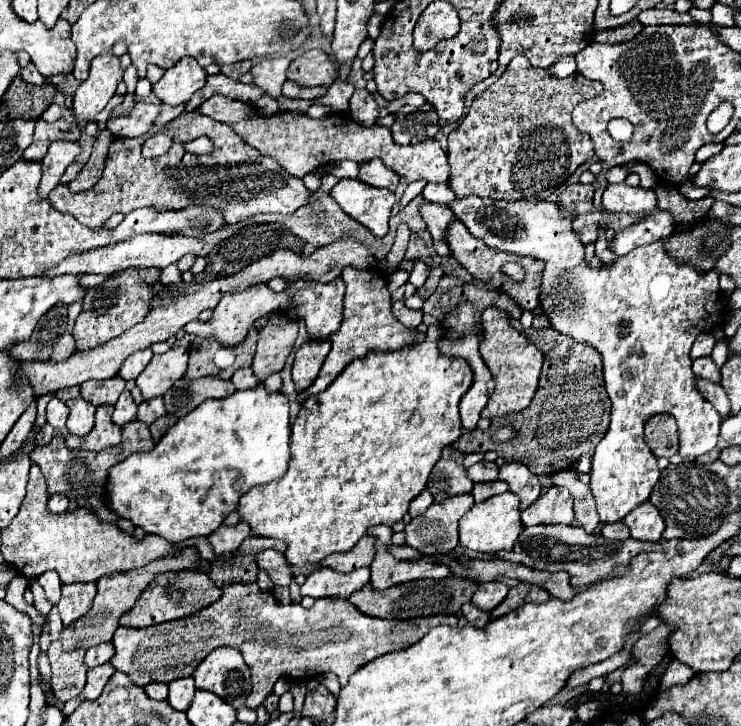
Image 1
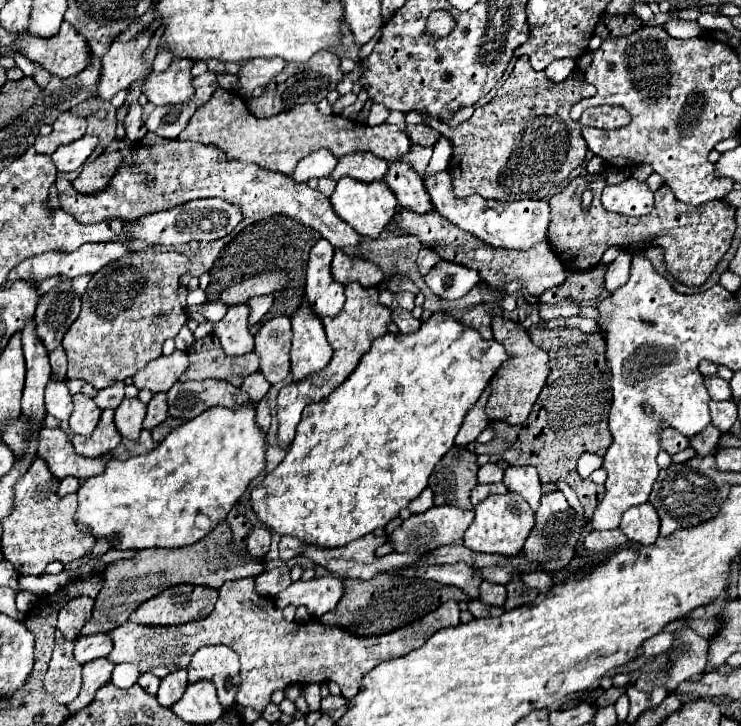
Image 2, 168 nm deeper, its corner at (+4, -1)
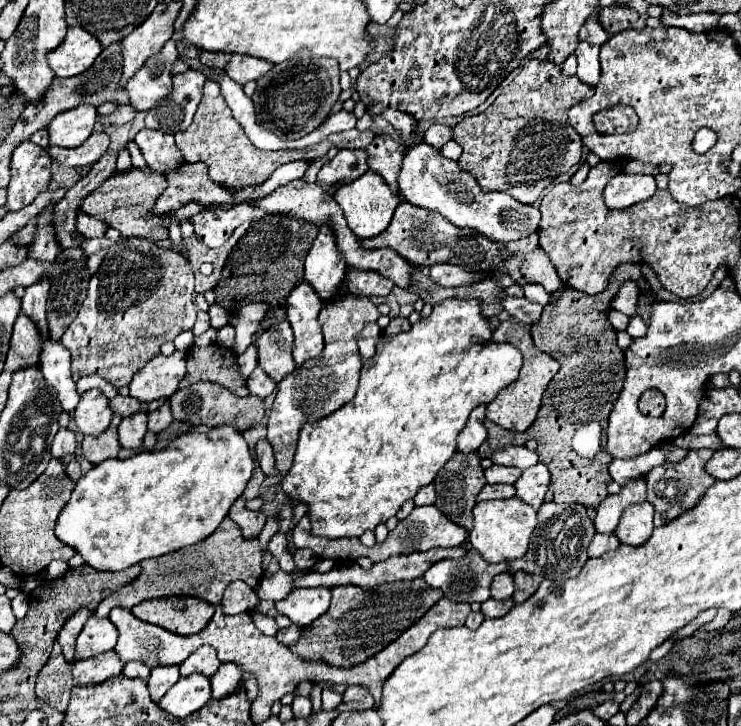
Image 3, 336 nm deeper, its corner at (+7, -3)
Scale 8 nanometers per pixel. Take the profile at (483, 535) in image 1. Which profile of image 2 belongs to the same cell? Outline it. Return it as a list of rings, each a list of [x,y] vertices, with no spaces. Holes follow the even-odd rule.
[[[508,492],[504,496],[488,496],[474,508],[474,512],[476,518],[464,534],[464,546],[468,546],[472,552],[516,556],[522,550],[530,530],[534,528],[534,510],[520,494]]]

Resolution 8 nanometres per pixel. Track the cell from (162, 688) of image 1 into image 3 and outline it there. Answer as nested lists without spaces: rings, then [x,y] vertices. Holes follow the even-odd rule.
[[[129,662],[129,664],[125,664],[123,674],[125,674],[127,678],[139,678],[139,680],[147,682],[151,670],[149,670],[145,664],[141,664],[141,662]]]

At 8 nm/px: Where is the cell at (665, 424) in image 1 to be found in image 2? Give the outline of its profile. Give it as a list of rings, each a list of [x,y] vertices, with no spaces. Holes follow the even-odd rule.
[[[668,428],[668,430],[662,432],[662,442],[660,442],[660,446],[662,446],[662,450],[666,450],[668,454],[676,454],[676,452],[688,448],[688,438],[686,438],[684,434]]]

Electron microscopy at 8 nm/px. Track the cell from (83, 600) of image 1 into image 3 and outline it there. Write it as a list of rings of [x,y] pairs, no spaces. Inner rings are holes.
[[[81,608],[81,610],[77,610],[75,614],[71,614],[71,616],[67,618],[67,622],[61,626],[61,630],[59,630],[59,634],[57,634],[57,642],[61,644],[67,662],[73,660],[75,638],[77,638],[77,634],[81,632],[81,628],[85,626],[85,622],[87,622],[87,618],[89,618],[91,614],[93,614],[93,612],[91,612],[89,608]]]

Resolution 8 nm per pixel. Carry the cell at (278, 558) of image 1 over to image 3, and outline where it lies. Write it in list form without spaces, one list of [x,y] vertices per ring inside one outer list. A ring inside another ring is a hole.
[[[239,498],[239,500],[231,506],[229,518],[239,526],[241,534],[243,534],[245,538],[257,538],[259,532],[261,532],[263,526],[265,526],[265,520],[267,520],[265,514],[261,514],[261,512],[249,512],[249,510],[245,508],[245,498]]]

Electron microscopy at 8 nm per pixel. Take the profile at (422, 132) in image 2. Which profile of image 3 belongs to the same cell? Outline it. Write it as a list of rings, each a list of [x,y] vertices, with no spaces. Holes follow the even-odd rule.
[[[433,124],[433,126],[429,126],[429,128],[425,130],[425,134],[423,134],[423,142],[429,144],[429,146],[433,146],[433,148],[437,148],[437,150],[439,150],[447,140],[451,140],[451,128],[445,126],[445,124]]]

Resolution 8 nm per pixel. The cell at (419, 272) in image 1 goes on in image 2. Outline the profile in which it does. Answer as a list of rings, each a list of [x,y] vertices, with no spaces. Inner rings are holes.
[[[440,260],[426,276],[424,276],[428,288],[446,300],[456,300],[468,294],[480,280],[478,272],[448,260]]]

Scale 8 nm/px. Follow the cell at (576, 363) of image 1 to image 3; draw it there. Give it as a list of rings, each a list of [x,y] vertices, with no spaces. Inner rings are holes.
[[[619,264],[607,288],[599,294],[583,294],[571,286],[567,286],[557,300],[549,302],[544,306],[541,320],[531,326],[533,342],[539,350],[551,354],[559,364],[559,372],[549,382],[543,402],[539,408],[539,414],[535,422],[529,426],[529,430],[511,432],[501,426],[497,426],[491,420],[485,420],[485,428],[489,432],[489,448],[501,450],[509,444],[525,444],[527,440],[537,440],[537,456],[539,462],[543,462],[551,472],[549,492],[553,492],[553,502],[565,502],[565,504],[583,504],[585,508],[597,508],[601,500],[607,496],[607,482],[611,480],[607,472],[607,464],[613,460],[605,446],[593,456],[583,458],[579,456],[573,446],[573,434],[581,428],[585,422],[599,422],[601,428],[607,428],[607,416],[617,400],[617,394],[625,380],[625,362],[623,362],[623,350],[615,344],[615,330],[605,320],[605,314],[609,310],[609,302],[621,282],[635,280],[643,282],[639,264]],[[595,315],[595,316],[584,316]]]

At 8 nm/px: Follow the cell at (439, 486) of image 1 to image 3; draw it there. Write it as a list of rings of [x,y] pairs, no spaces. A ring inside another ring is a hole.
[[[455,452],[449,462],[439,470],[437,478],[435,478],[435,492],[437,492],[437,500],[435,506],[447,516],[451,518],[455,524],[471,530],[473,524],[473,516],[471,510],[475,506],[475,494],[481,492],[481,488],[485,486],[485,476],[483,476],[483,468],[481,468],[481,458],[471,452],[471,454],[463,454],[463,452]]]

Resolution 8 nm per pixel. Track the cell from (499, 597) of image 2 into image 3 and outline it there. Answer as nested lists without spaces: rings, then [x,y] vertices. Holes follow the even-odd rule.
[[[497,574],[491,582],[491,598],[507,600],[513,594],[513,576],[511,574]]]

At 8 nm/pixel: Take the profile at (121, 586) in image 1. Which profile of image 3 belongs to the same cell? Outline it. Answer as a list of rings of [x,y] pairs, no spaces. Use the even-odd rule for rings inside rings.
[[[227,516],[221,526],[205,538],[205,542],[199,542],[197,546],[187,546],[185,550],[165,554],[159,558],[149,558],[145,562],[139,562],[141,574],[131,580],[127,586],[121,586],[117,592],[109,594],[95,610],[97,618],[107,618],[113,608],[125,608],[131,610],[143,600],[151,598],[165,598],[165,596],[197,596],[205,602],[219,604],[225,588],[235,582],[243,580],[251,588],[257,588],[257,584],[263,578],[261,572],[261,546],[255,540],[247,540],[241,536],[237,524]]]

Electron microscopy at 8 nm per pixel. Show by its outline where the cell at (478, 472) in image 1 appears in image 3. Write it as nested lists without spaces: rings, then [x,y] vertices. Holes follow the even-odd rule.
[[[493,464],[485,470],[485,478],[489,484],[513,484],[517,478],[521,476],[521,470],[519,468],[509,468],[509,466],[499,466],[499,464]]]

